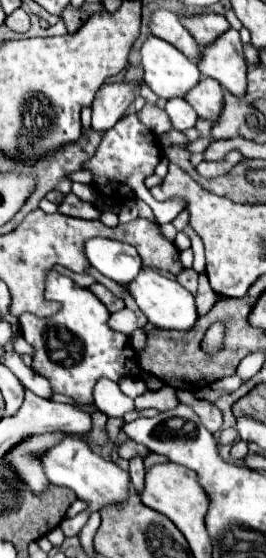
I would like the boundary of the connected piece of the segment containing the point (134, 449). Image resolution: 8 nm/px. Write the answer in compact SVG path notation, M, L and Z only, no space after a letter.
M125 440L125 442L121 442L117 450L119 450L119 456L125 458L125 460L129 460L129 458L133 458L133 456L145 456L145 454L149 452L145 446L141 446L141 444L133 442L133 440Z

